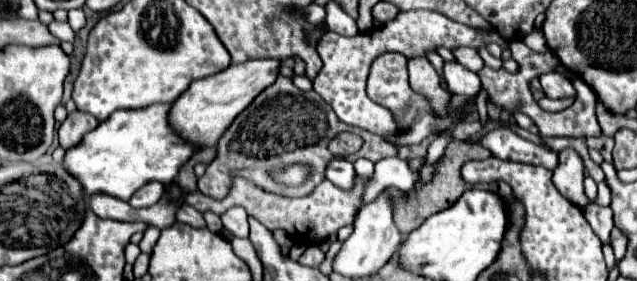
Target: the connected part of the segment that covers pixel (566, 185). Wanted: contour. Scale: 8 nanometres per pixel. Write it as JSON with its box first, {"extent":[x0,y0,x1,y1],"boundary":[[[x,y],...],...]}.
{"extent":[553,150,588,208],"boundary":[[[567,150],[567,156],[559,156],[559,164],[553,170],[553,184],[570,202],[584,208],[588,205],[588,198],[583,181],[584,165],[579,154],[575,154],[575,150]]]}

